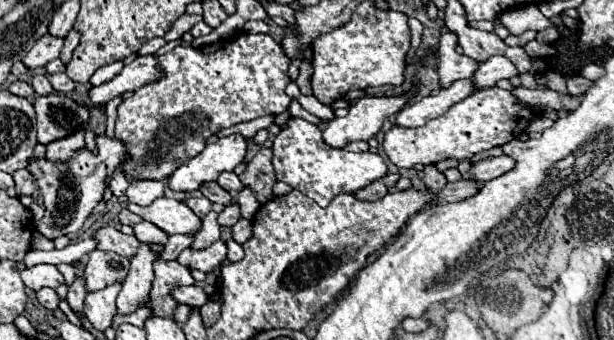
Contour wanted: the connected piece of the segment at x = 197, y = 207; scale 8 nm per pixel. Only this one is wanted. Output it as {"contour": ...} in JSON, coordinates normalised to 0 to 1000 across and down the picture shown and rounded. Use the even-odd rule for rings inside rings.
{"contour":[[[329,576],[329,582],[306,582],[300,600],[303,600],[316,629],[322,629],[326,641],[345,618],[345,594],[342,594],[339,582],[332,582],[332,576]]]}

